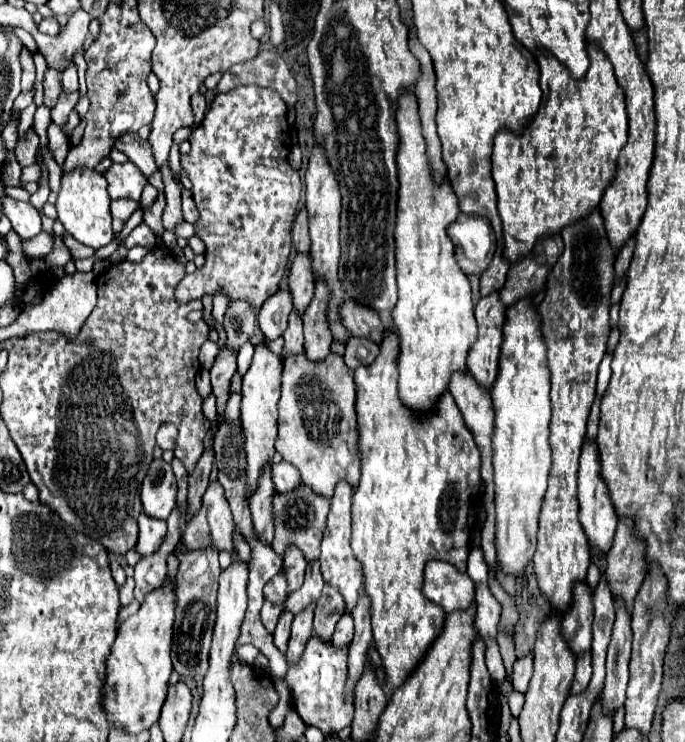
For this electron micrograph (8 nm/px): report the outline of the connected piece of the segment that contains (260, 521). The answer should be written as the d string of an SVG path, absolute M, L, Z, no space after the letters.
M264 469L264 475L260 477L260 491L252 495L250 503L250 513L252 513L252 525L254 525L254 535L264 543L270 545L274 531L272 531L272 507L270 499L276 493L272 487L272 481L268 479L268 469Z

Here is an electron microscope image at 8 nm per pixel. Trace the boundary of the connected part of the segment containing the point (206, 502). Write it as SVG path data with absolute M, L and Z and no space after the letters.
M218 481L210 483L202 497L200 509L184 531L184 543L188 549L214 547L218 551L230 551L232 533L234 521L228 501L224 499L224 487L220 487Z

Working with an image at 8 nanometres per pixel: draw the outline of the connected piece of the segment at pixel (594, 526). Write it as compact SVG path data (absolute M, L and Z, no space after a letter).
M584 439L584 447L582 447L582 455L580 455L580 469L578 469L578 501L580 501L578 519L588 537L590 551L596 553L598 557L606 557L608 549L612 547L612 541L614 541L614 531L616 531L618 519L616 519L614 507L608 499L608 489L604 487L604 481L600 479L598 471L600 471L600 465L596 459L596 443Z

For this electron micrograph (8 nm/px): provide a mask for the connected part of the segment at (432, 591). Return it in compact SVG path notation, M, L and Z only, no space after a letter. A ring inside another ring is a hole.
M430 561L424 571L424 595L446 613L474 605L476 587L466 573L458 573L450 563Z

